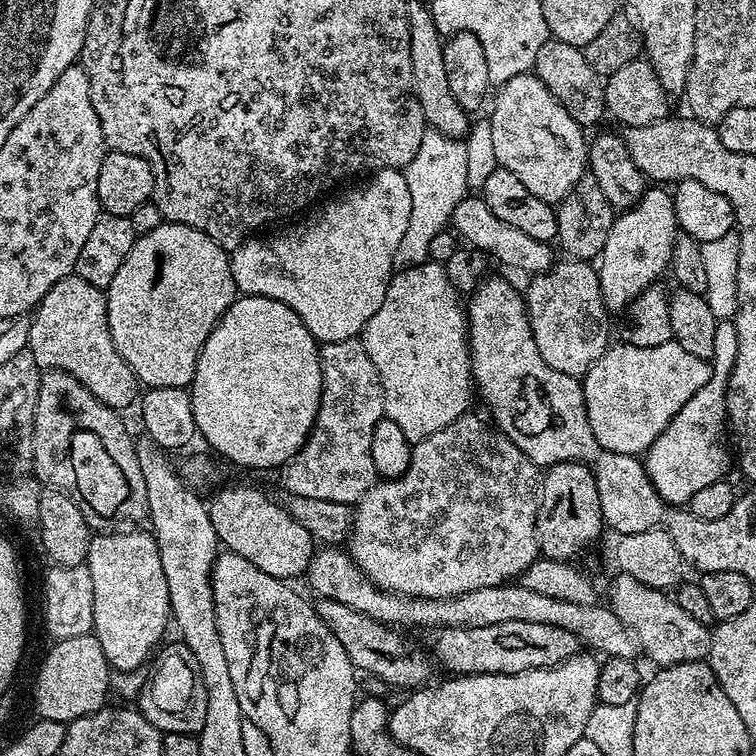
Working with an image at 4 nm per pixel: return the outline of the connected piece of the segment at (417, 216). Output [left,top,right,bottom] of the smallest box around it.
[393,131,470,273]

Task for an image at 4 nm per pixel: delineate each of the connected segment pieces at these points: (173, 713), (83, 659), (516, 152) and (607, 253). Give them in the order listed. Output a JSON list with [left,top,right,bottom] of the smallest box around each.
[[138,643,206,734],[32,634,110,726],[490,74,589,204],[598,186,678,314]]

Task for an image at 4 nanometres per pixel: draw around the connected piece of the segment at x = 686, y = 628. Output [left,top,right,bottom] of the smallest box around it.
[608,572,712,667]

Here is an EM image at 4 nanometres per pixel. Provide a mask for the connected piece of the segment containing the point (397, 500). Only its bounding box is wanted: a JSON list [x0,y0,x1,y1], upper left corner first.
[346,415,541,598]

